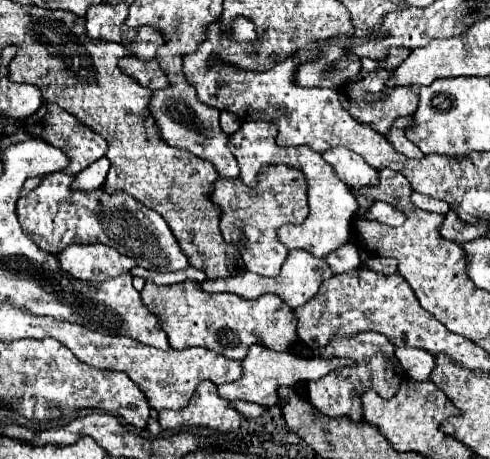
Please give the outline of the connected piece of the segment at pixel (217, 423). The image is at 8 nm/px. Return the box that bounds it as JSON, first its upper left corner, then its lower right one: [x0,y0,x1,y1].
[159,381,241,431]

